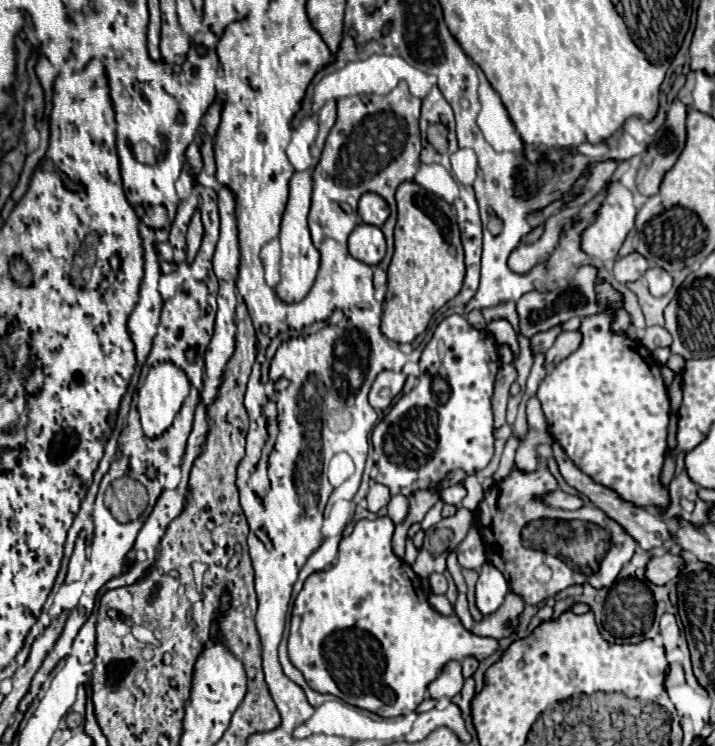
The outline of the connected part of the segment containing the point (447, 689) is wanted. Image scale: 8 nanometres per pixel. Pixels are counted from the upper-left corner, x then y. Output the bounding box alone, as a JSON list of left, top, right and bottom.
[428,661,464,699]

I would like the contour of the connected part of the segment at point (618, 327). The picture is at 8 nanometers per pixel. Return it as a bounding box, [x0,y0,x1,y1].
[612,309,630,333]

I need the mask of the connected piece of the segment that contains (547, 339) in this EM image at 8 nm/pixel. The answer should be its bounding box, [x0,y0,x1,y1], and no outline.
[530,327,560,355]

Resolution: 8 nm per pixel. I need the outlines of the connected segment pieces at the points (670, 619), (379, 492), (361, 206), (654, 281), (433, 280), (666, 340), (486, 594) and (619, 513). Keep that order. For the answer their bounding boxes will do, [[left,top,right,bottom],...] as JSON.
[[660,613,680,649],[366,483,390,513],[358,193,390,227],[644,267,672,297],[382,181,464,343],[642,327,672,351],[476,561,508,615],[552,443,672,551]]

